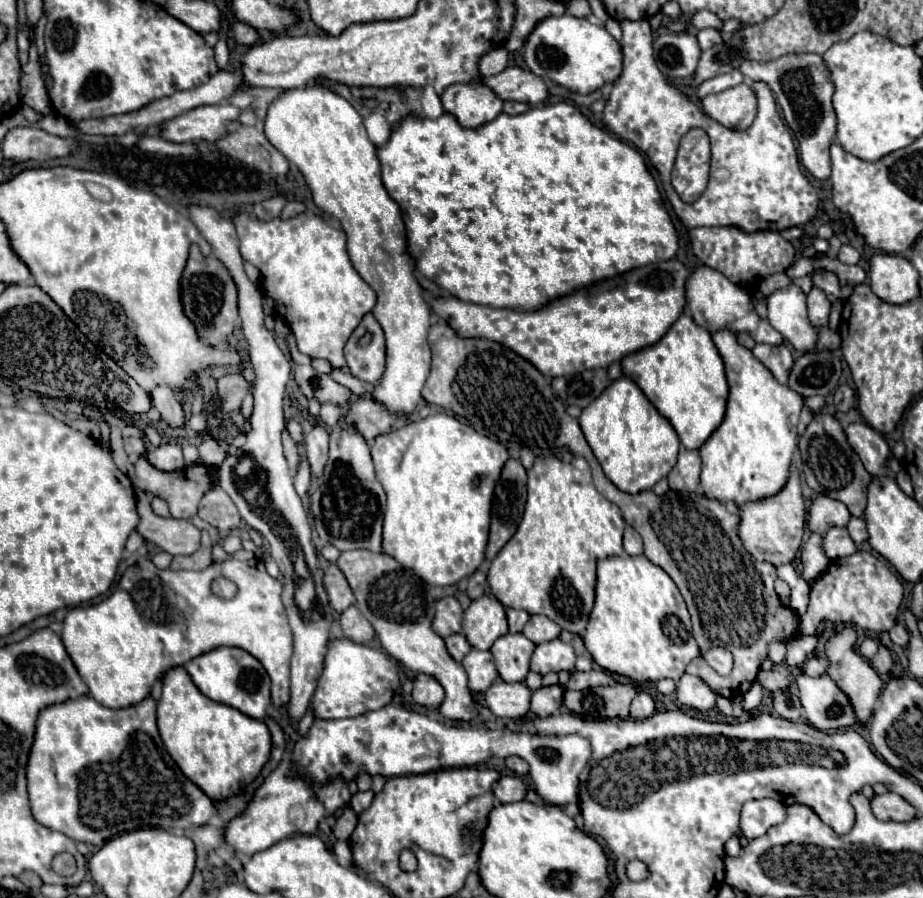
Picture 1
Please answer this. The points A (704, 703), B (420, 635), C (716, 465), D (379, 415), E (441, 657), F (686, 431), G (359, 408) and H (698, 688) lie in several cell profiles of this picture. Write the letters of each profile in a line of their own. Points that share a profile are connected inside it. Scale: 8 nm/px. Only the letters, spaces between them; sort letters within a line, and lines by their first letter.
A H
B E
C
D G
F

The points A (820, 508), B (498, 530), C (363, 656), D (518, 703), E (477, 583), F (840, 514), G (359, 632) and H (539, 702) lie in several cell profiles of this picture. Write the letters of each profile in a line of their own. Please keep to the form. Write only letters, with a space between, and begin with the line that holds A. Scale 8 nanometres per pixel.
A F
B
C
D
E
G
H

